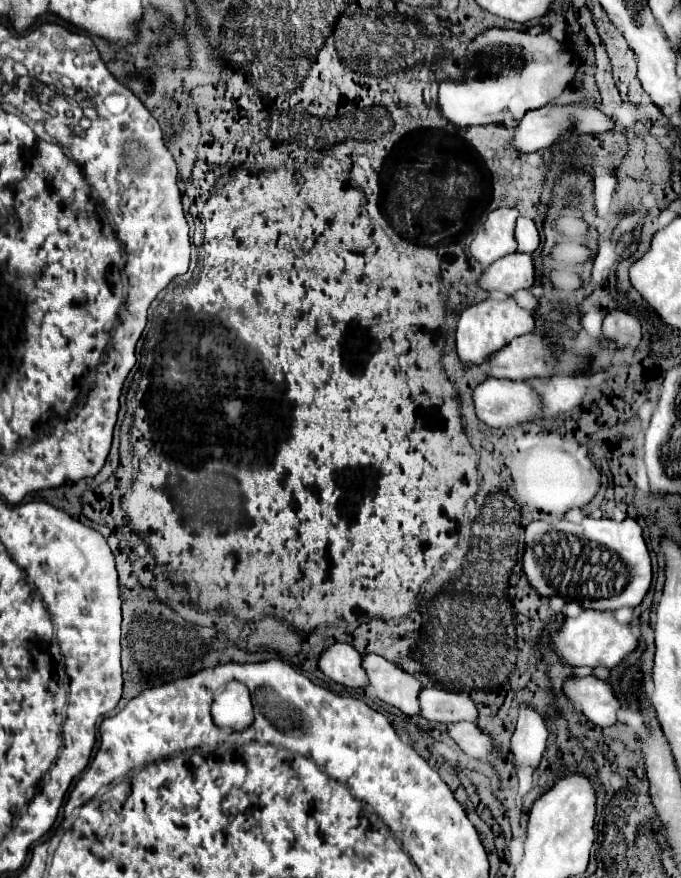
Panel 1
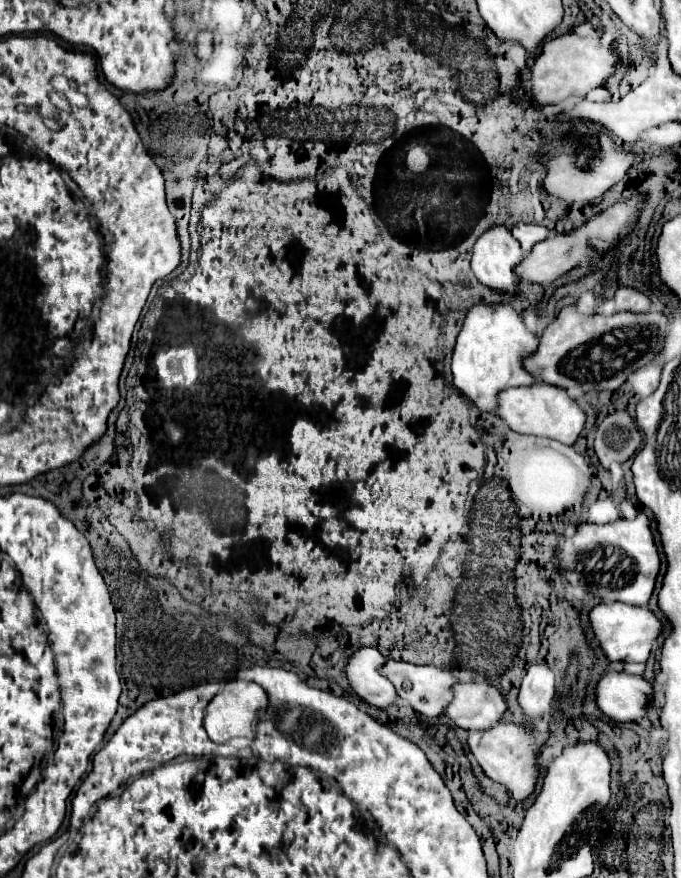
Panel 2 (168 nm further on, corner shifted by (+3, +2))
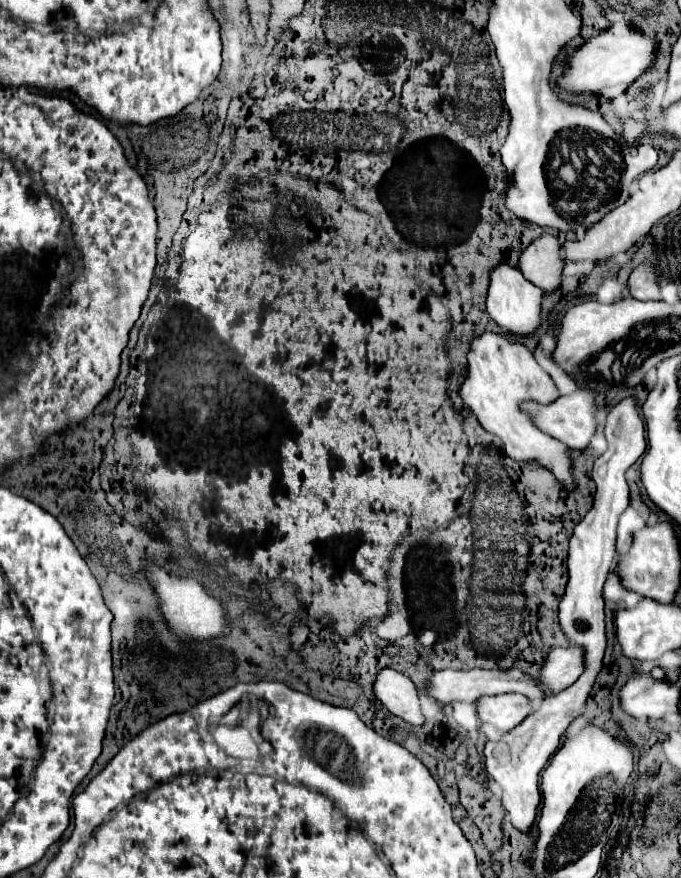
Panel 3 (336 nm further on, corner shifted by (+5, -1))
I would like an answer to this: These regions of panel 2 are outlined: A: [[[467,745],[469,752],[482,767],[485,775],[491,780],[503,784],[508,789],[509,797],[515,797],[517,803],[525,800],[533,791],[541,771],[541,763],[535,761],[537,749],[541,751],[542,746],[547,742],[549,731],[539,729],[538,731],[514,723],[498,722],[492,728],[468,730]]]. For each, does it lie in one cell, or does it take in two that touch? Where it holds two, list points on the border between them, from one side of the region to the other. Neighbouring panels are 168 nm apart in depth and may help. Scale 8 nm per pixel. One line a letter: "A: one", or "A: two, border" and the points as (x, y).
A: one

